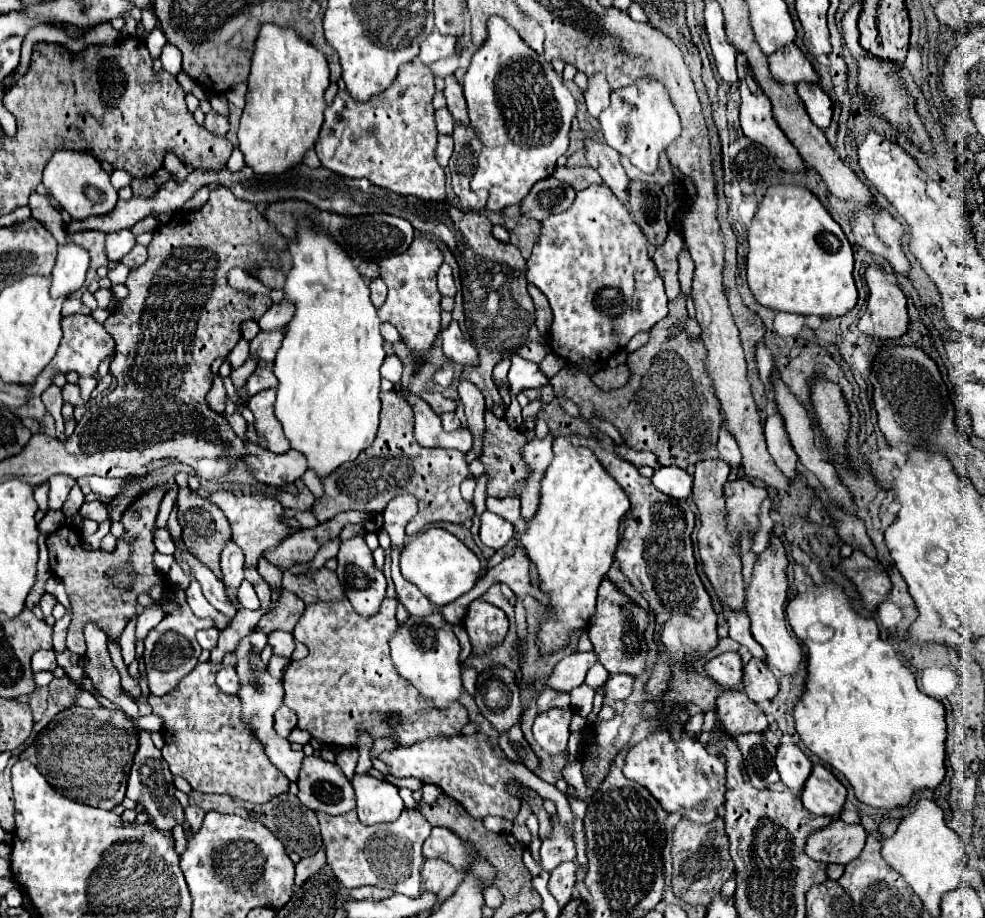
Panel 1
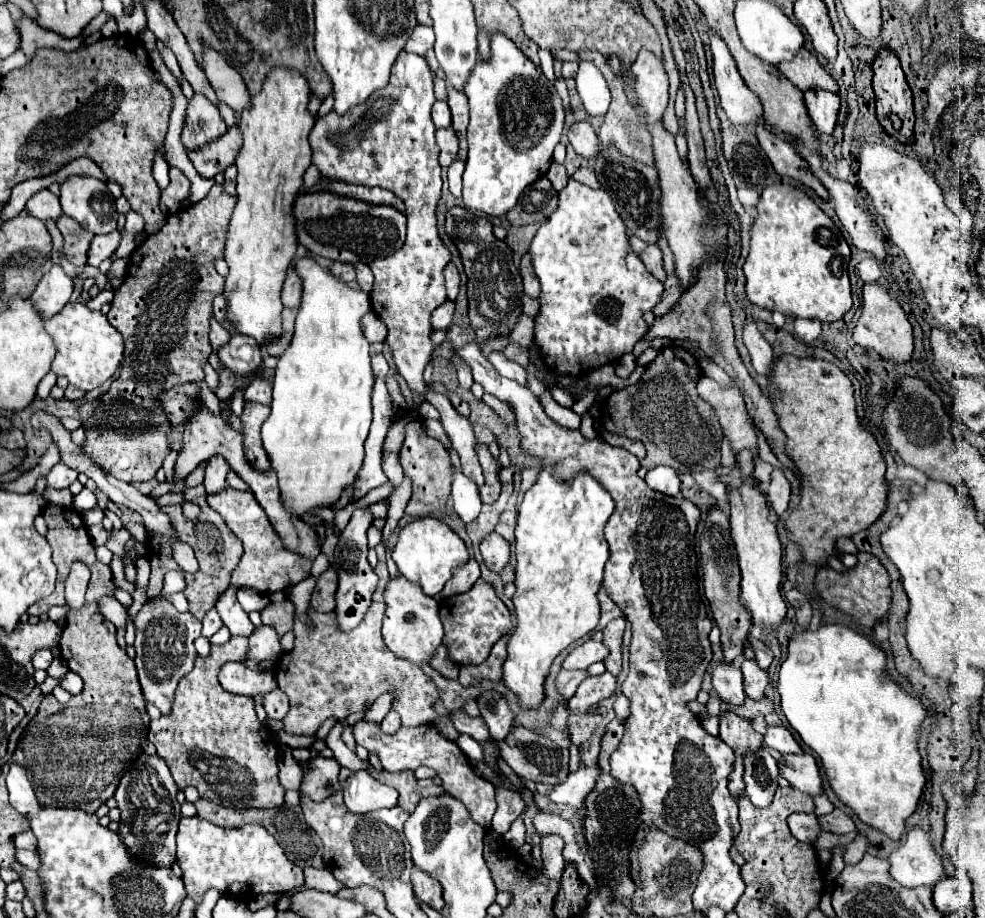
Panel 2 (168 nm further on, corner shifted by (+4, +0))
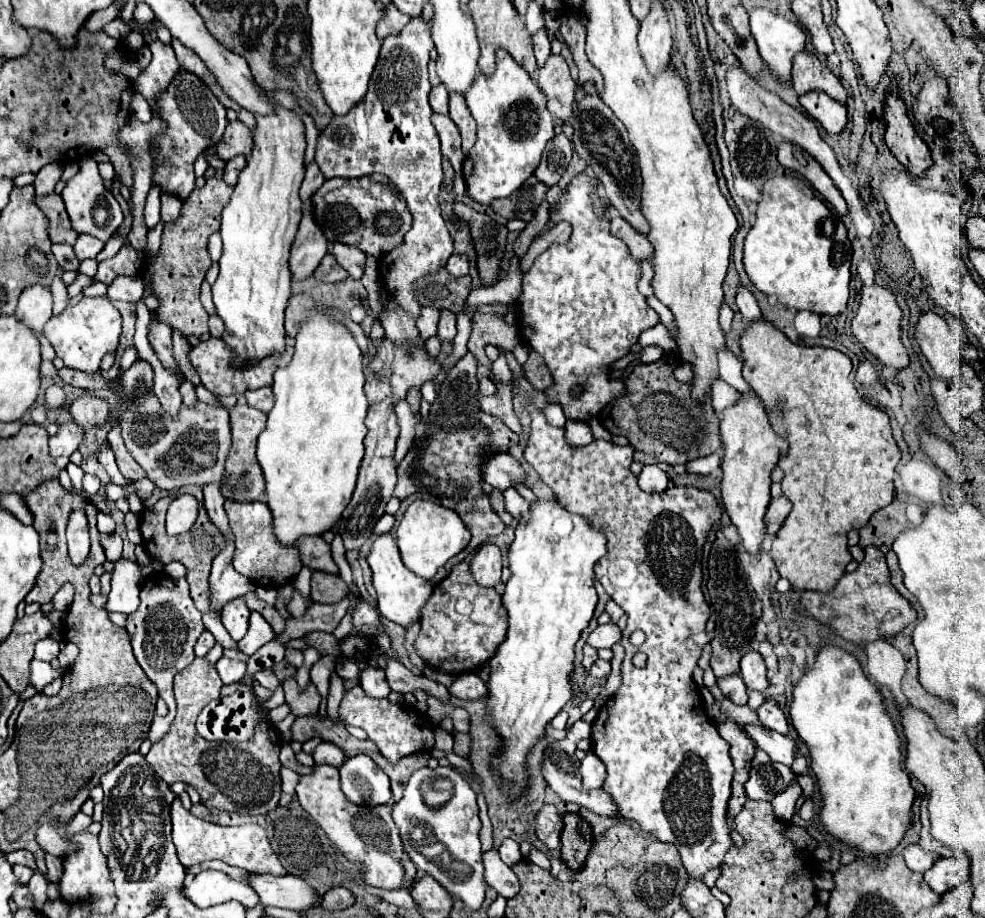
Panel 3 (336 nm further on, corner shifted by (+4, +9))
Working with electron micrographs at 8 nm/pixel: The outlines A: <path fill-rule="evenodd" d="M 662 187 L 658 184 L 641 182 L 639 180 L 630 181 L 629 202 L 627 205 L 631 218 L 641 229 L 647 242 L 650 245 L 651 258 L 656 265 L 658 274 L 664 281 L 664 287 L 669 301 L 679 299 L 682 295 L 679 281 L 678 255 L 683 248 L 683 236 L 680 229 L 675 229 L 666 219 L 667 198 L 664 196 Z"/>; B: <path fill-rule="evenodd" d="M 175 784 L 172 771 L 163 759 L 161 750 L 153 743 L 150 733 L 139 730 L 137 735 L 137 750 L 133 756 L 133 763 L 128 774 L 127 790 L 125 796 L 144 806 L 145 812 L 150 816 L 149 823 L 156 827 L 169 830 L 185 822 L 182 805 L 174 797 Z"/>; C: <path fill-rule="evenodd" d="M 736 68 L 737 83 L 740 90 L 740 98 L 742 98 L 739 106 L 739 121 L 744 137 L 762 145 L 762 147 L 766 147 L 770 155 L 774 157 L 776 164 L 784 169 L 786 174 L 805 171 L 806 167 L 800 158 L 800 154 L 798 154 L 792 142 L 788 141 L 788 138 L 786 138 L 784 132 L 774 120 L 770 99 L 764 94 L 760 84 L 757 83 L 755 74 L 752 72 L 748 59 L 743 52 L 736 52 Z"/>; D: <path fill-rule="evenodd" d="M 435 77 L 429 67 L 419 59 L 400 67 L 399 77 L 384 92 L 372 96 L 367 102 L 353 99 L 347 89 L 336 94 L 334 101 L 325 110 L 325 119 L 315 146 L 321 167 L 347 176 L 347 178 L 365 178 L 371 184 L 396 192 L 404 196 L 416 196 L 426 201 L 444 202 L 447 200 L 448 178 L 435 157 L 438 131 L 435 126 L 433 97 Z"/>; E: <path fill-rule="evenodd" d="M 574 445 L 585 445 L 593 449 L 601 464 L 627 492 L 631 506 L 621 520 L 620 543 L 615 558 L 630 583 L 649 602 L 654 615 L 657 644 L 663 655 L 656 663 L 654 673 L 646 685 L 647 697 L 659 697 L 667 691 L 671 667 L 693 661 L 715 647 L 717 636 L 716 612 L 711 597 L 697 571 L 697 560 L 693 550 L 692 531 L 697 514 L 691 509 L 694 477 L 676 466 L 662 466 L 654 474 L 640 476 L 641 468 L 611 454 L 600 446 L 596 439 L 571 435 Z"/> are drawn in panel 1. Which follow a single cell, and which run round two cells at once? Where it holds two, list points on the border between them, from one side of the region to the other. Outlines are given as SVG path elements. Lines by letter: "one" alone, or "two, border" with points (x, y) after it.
A: two, border (670, 225), (662, 243), (657, 247), (653, 246), (650, 248)
B: one
C: one
D: one
E: two, border (650, 475), (651, 483), (668, 496), (680, 500), (689, 500)

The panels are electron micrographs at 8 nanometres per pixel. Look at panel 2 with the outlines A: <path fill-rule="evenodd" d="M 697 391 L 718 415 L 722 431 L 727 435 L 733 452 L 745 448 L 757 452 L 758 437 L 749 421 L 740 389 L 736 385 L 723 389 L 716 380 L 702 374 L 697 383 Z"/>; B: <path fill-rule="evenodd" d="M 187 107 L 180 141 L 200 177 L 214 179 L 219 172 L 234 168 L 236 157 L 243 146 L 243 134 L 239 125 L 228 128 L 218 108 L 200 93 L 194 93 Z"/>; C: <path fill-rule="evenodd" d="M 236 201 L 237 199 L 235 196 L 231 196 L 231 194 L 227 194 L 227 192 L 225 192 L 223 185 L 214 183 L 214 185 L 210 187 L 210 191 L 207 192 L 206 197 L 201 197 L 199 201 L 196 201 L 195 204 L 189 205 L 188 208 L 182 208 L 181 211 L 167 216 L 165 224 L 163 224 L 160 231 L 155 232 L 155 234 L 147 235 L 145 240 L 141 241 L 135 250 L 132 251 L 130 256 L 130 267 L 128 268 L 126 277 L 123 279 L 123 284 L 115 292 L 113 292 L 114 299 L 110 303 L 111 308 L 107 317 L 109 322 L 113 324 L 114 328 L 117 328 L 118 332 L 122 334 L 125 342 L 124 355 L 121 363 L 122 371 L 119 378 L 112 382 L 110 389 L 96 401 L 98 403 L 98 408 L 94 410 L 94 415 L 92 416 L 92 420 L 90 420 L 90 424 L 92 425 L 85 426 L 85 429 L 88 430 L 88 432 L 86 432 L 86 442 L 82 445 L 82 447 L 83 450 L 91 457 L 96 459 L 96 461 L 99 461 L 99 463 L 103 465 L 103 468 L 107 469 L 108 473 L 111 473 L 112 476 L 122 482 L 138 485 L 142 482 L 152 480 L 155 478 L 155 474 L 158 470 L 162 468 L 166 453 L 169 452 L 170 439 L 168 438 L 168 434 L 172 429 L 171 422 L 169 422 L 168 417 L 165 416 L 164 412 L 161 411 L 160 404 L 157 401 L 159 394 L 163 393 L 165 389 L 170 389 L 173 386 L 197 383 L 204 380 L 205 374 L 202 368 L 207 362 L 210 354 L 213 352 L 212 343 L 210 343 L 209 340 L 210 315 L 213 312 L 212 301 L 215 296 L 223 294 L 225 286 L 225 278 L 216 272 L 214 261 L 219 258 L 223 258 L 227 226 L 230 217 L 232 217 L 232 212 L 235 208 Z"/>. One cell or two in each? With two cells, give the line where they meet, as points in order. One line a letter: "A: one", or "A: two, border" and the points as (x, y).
A: one
B: two, border (228, 128), (221, 136), (213, 139), (205, 146), (197, 150), (187, 151)
C: one

